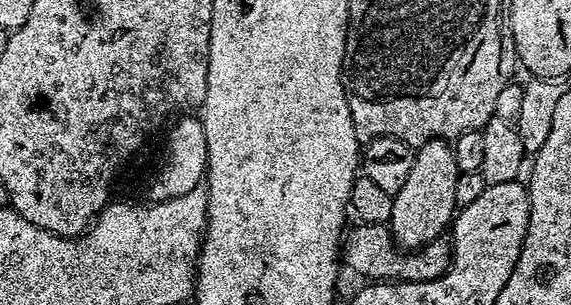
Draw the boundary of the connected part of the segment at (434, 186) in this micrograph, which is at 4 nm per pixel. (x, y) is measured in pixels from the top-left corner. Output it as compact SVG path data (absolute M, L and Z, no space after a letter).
M439 139L417 146L412 171L408 171L408 180L404 182L404 187L400 187L400 191L394 194L394 202L392 203L392 215L388 222L388 228L394 237L395 246L406 251L418 249L422 245L432 243L432 239L443 236L451 228L456 210L459 208L456 203L458 174L454 150L447 142Z

